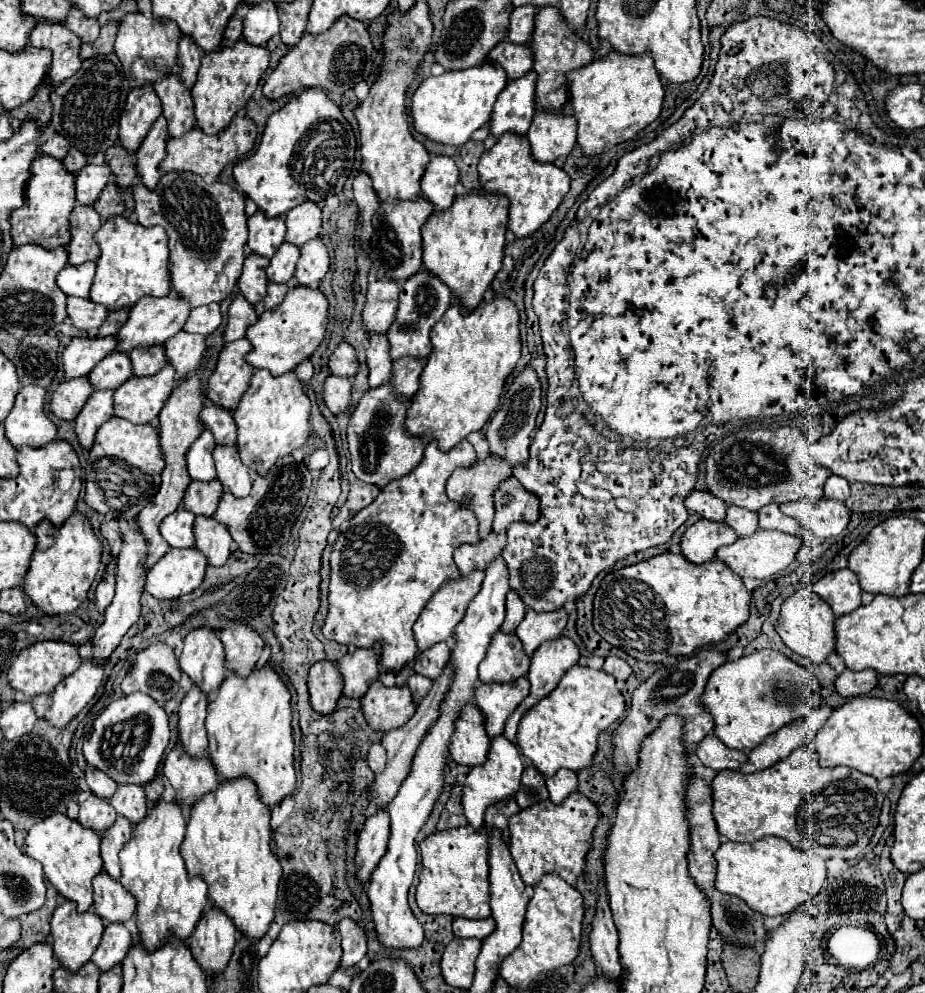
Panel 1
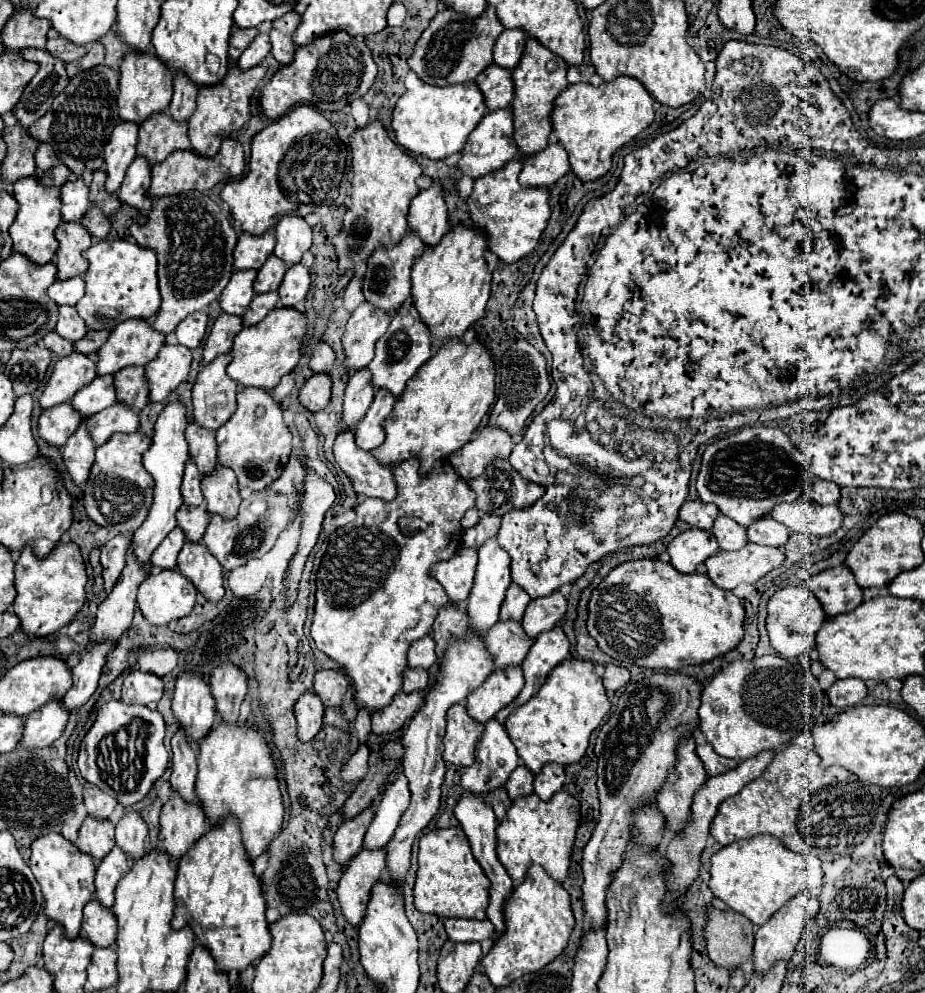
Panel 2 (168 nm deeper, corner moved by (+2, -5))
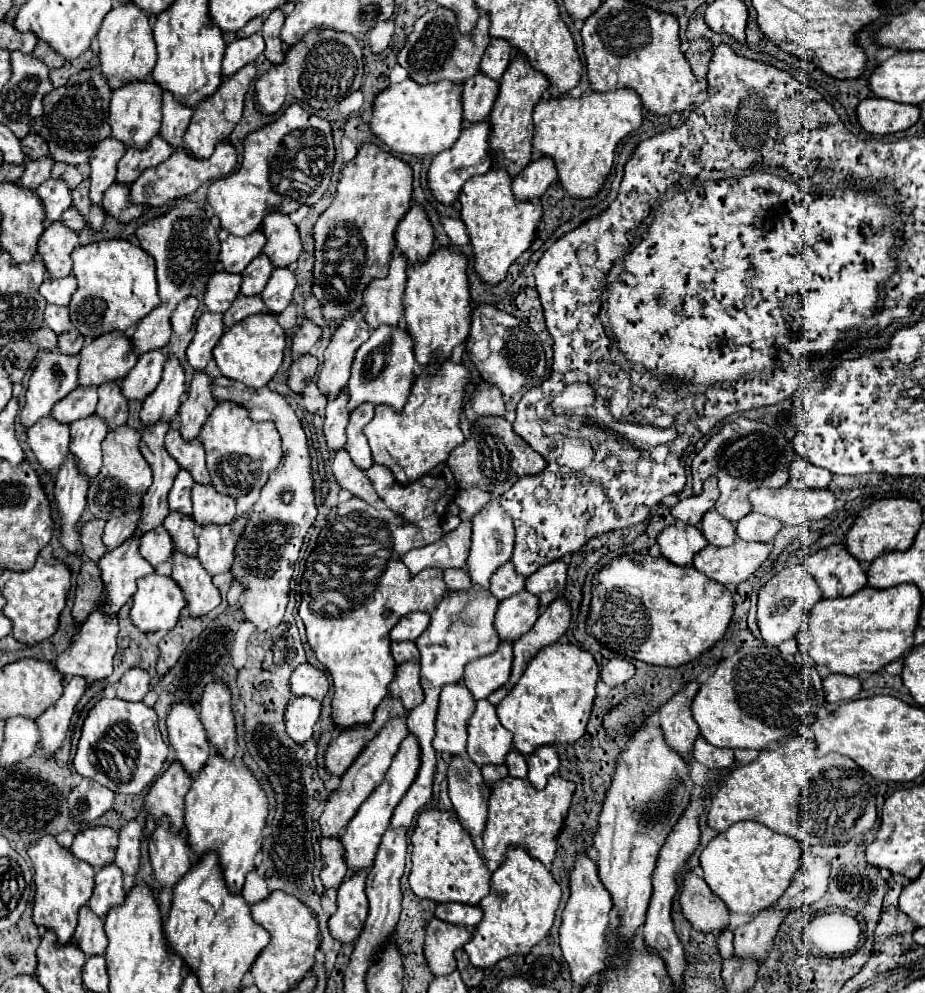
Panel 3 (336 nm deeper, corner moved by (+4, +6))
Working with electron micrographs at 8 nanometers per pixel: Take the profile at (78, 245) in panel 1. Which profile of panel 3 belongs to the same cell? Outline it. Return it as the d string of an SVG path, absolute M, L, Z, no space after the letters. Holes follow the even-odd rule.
M53 222L41 234L37 254L41 256L51 278L65 278L71 274L71 252L77 244L77 234L61 222Z

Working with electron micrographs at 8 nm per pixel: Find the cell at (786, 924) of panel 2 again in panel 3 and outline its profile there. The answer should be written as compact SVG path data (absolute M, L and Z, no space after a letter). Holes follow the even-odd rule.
M815 856L811 862L803 862L801 868L793 874L789 888L777 902L779 910L797 910L805 904L817 902L827 892L829 880L829 862L821 856Z

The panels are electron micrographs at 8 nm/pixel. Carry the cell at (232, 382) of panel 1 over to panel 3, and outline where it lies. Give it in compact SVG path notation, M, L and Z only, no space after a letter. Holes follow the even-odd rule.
M195 372L195 378L189 386L187 400L181 404L179 410L179 432L189 442L199 436L201 424L217 406L215 398L211 396L211 376L205 372Z

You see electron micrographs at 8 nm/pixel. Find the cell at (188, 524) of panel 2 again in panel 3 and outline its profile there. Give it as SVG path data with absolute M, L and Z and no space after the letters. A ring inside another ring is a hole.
M169 514L163 522L165 530L169 532L171 540L173 540L173 550L187 554L187 556L195 556L197 554L197 538L195 538L195 522L191 522L193 518L189 516L181 516L181 514Z

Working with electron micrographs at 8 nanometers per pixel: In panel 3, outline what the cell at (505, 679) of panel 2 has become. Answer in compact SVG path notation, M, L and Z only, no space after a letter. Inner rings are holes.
M501 642L495 654L489 654L487 658L475 658L475 662L469 662L463 674L463 682L473 694L473 698L487 698L491 692L501 688L509 680L511 662L511 642Z

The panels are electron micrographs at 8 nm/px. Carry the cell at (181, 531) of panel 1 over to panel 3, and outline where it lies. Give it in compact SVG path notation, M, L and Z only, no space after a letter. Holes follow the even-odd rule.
M163 526L143 534L139 540L139 554L143 558L147 558L147 562L151 562L151 566L163 564L171 556L171 552L173 552L173 542Z

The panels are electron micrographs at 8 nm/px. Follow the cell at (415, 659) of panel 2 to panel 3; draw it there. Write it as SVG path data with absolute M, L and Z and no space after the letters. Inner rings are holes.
M411 612L403 616L397 626L391 630L391 640L403 642L403 640L415 640L425 628L429 626L429 614L423 612Z

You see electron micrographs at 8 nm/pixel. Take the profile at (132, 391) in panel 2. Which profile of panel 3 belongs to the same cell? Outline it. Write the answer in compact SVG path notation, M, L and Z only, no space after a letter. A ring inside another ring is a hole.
M117 382L103 384L99 388L95 414L107 422L109 430L115 430L127 422L127 398L121 394L121 386Z

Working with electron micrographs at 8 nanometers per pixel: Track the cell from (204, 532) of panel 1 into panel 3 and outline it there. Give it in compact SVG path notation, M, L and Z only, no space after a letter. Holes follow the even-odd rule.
M173 554L171 578L183 590L189 616L201 618L209 614L215 606L219 606L221 602L219 590L213 586L211 576L205 572L197 558L187 554Z

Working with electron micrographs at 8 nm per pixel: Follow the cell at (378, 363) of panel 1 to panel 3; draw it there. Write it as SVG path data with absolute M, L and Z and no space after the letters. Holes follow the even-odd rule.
M343 390L335 400L327 404L327 414L325 414L325 442L329 448L329 454L333 456L337 450L345 448L345 426L349 422L349 412L347 412L347 390Z

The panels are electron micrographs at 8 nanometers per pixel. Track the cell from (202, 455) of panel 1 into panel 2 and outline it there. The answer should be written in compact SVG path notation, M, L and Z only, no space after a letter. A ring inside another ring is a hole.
M189 461L185 465L181 493L183 493L183 501L187 505L197 505L199 507L203 503L203 497L201 497L201 473L197 473L197 465L193 465L193 461Z

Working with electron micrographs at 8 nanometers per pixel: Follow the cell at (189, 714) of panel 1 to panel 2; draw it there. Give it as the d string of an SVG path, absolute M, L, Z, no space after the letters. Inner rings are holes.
M181 729L171 739L171 751L173 751L173 773L171 773L171 787L185 799L193 801L195 793L195 779L197 779L197 753L195 747L185 741L185 733Z

